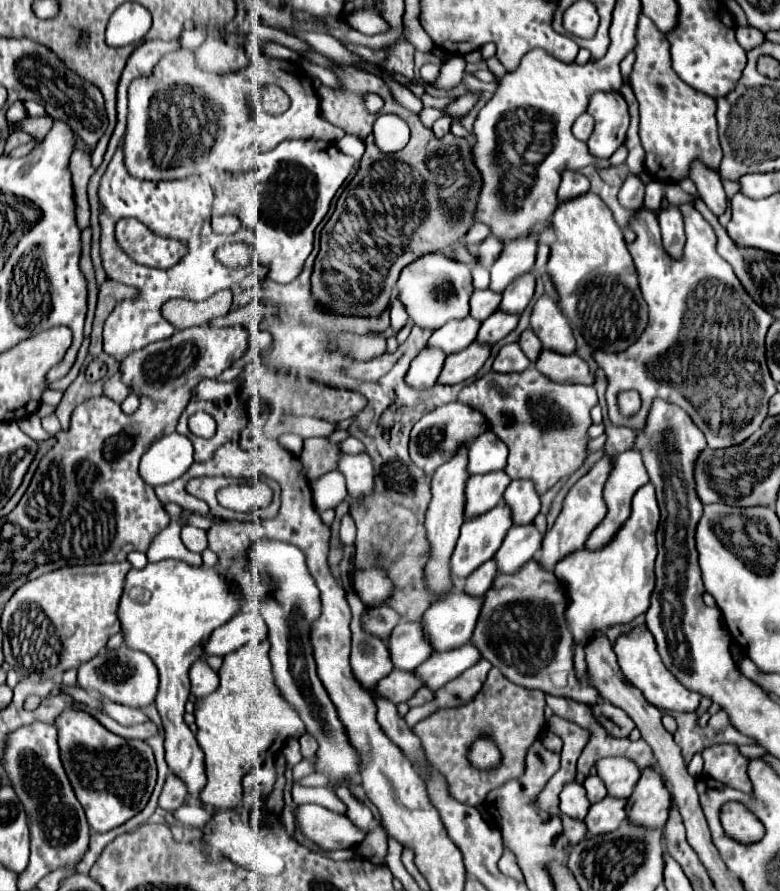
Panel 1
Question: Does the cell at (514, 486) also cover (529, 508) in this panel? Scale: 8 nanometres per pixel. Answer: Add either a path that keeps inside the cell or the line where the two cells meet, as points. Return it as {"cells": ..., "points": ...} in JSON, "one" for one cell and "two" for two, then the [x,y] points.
{"cells":"one","points":[[517,496],[529,502]]}

